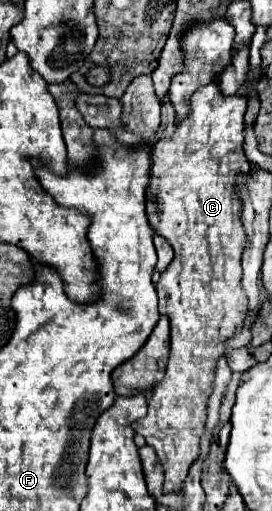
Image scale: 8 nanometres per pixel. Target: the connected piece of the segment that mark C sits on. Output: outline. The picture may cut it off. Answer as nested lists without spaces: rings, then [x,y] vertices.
[[[212,82],[192,94],[190,116],[176,126],[176,132],[170,140],[158,140],[152,154],[150,186],[146,190],[146,214],[150,226],[174,248],[174,260],[160,274],[156,284],[160,314],[168,316],[170,320],[170,360],[166,366],[166,376],[148,398],[148,414],[142,420],[136,420],[132,428],[156,450],[164,466],[164,492],[184,486],[184,478],[200,454],[200,436],[204,434],[204,420],[208,416],[208,396],[212,394],[216,360],[220,360],[224,354],[224,344],[244,326],[244,312],[248,308],[240,266],[246,234],[240,220],[242,200],[236,192],[240,184],[238,176],[246,176],[250,172],[244,158],[244,112],[244,96],[224,96],[218,88],[218,82]]]

